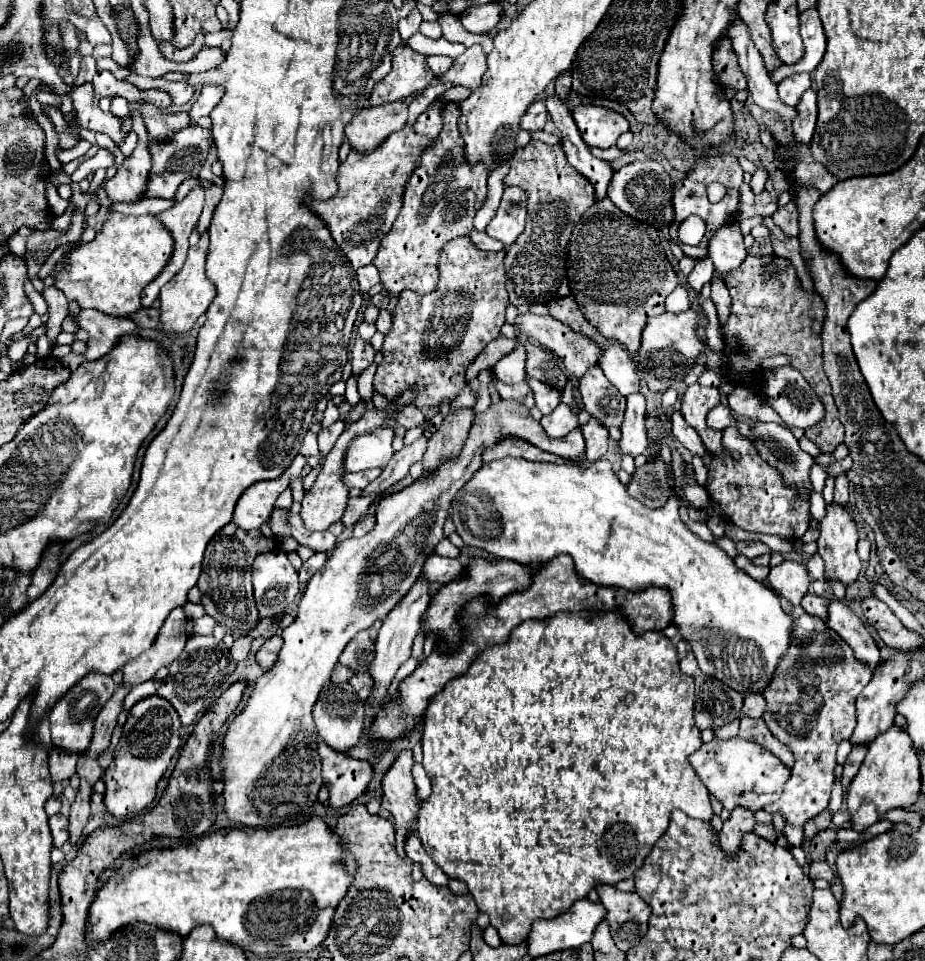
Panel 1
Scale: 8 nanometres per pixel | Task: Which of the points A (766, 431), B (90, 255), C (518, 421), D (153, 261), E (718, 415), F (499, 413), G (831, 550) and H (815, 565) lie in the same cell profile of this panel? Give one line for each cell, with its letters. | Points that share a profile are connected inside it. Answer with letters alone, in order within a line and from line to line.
A
B D
C F
E
G
H

